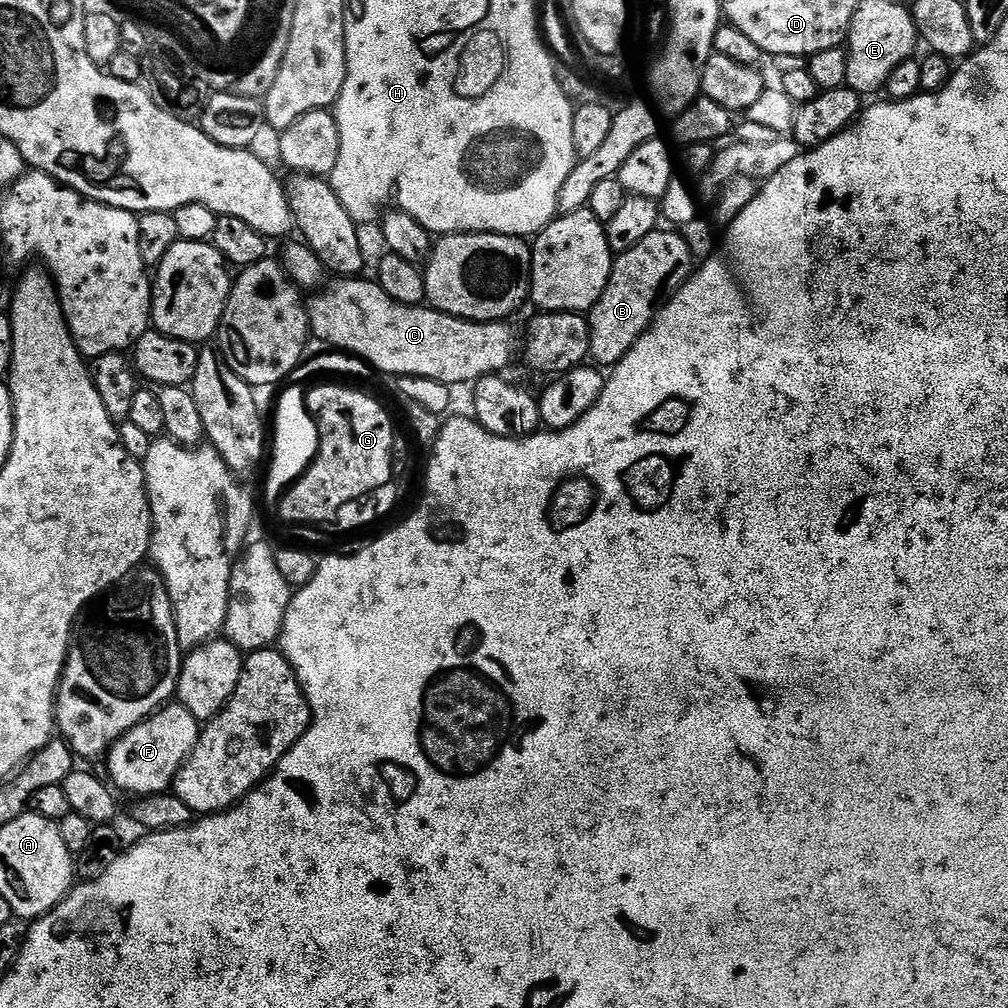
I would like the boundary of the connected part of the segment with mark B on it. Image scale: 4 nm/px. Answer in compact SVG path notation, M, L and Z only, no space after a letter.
M657 230L646 234L646 238L642 238L642 242L638 242L629 252L621 252L615 257L601 294L586 316L587 351L592 360L597 360L593 360L597 365L614 365L632 348L651 323L654 309L661 299L660 291L671 276L676 282L688 278L694 264L692 252L683 235L674 230L668 231L672 232Z

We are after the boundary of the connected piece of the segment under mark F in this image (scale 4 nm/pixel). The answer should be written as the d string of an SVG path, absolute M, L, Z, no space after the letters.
M179 702L169 703L159 712L153 712L109 750L106 763L112 775L111 783L121 793L129 792L135 798L167 793L178 770L194 750L201 731L201 721L196 720L194 714L190 714L190 710L183 708Z

